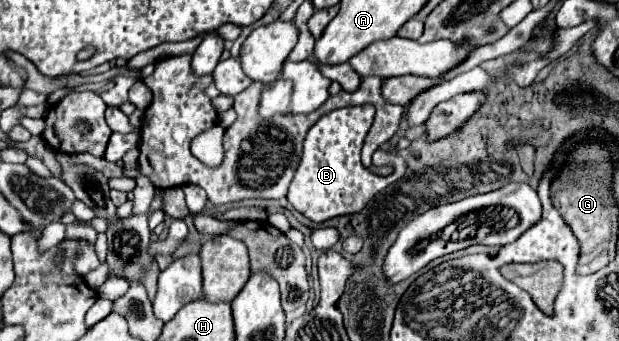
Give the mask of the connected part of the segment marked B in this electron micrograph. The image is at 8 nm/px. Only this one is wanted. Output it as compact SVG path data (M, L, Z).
M371 104L339 108L321 116L309 128L303 142L303 156L291 180L287 200L297 212L301 212L311 222L321 224L335 216L357 214L367 206L367 202L375 194L379 194L389 184L405 176L407 170L405 160L397 152L389 152L389 150L377 150L372 156L372 163L375 167L391 164L395 168L391 176L385 178L375 176L373 172L367 172L367 168L363 168L359 154L361 154L363 140L373 124L373 116L375 116L375 108L371 108Z

